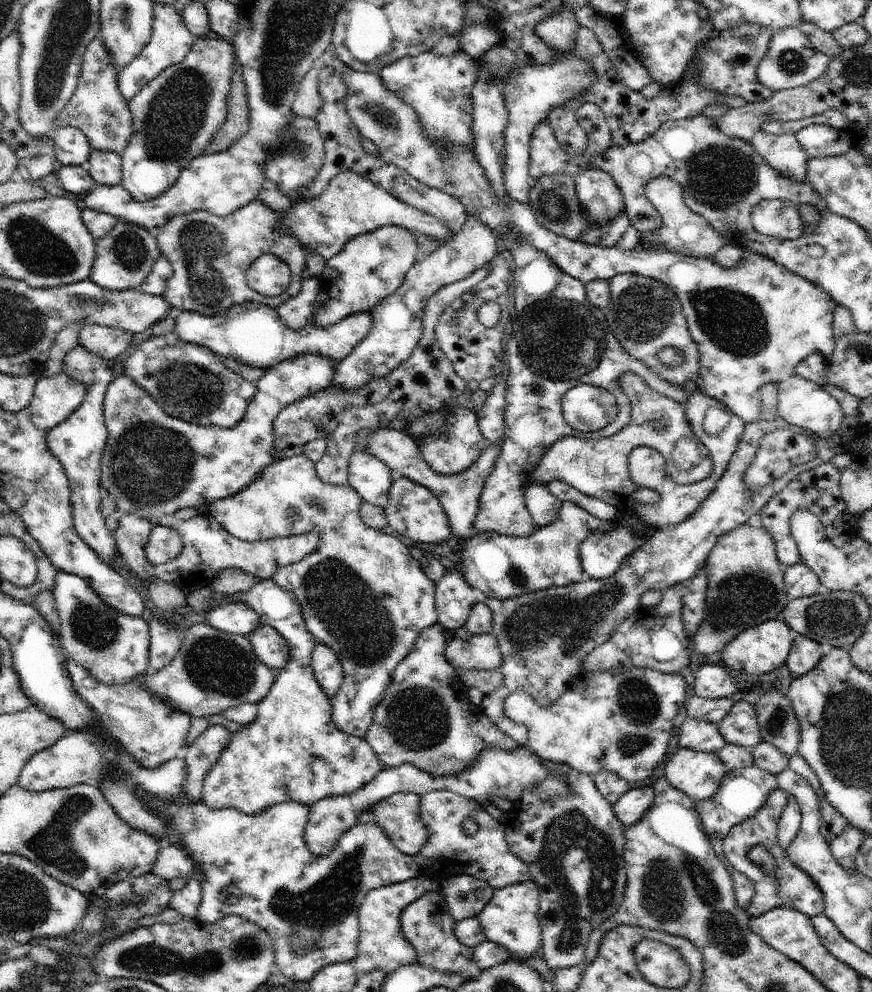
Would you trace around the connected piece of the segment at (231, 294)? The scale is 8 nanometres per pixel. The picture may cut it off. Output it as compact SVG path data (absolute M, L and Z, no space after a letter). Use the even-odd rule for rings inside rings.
M256 199L227 217L217 217L206 211L198 211L168 221L161 229L155 232L159 251L171 262L173 268L172 276L167 282L168 288L162 296L173 306L177 313L192 311L208 317L223 315L230 307L241 305L242 303L262 303L277 309L281 304L294 298L296 293L300 292L302 270L307 268L305 250L297 242L295 236L291 235L282 226L282 221L284 220L282 211L274 210L265 202ZM264 253L275 254L277 257L282 258L291 270L290 286L282 294L274 298L257 293L247 283L247 270Z

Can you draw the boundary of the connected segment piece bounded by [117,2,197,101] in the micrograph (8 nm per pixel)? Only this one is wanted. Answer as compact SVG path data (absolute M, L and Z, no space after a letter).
M153 4L153 29L150 42L141 50L141 53L123 68L117 76L118 86L122 96L131 101L152 79L166 70L169 66L177 65L186 58L197 38L186 28L182 17L173 4Z

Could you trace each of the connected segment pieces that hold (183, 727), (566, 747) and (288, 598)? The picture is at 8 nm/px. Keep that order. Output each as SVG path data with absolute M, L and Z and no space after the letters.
M67 658L66 666L74 690L96 712L110 738L140 766L157 769L183 752L184 740L190 730L190 716L175 711L152 695L143 684L146 674L128 683L110 687L70 658Z
M632 667L626 670L609 671L584 671L580 675L571 678L570 682L565 686L564 694L556 699L549 707L541 707L526 691L518 689L511 692L503 702L503 713L506 718L514 722L525 724L529 730L529 741L527 742L530 749L540 756L544 761L555 761L556 763L566 763L572 768L583 773L598 774L602 769L608 769L610 772L616 773L620 778L627 780L629 783L634 783L637 780L646 780L648 776L652 776L656 768L664 765L664 762L669 755L666 755L666 750L670 748L670 739L676 737L676 729L674 728L674 716L678 714L681 706L685 706L688 699L686 692L686 681L680 673L663 673L654 669Z
M261 579L261 581L252 587L247 593L222 596L221 601L224 603L244 602L244 604L250 606L251 609L254 609L256 614L258 614L260 617L262 624L270 625L272 628L275 628L285 638L285 641L289 646L289 661L281 670L280 674L278 674L278 677L274 681L274 684L272 684L268 694L264 697L264 700L257 704L258 712L256 718L250 722L250 724L241 726L239 731L231 734L231 741L229 742L229 745L223 750L221 757L215 762L215 765L212 766L212 768L208 771L208 774L205 776L200 802L204 803L206 806L209 806L211 809L236 809L247 815L257 815L263 813L269 808L272 808L274 805L283 803L285 800L292 802L296 801L301 805L311 807L319 800L329 797L330 795L350 794L353 790L359 789L361 786L368 784L368 782L370 782L382 769L388 768L386 765L383 765L382 760L375 755L375 752L372 750L372 747L368 744L368 741L365 738L352 736L351 734L341 731L336 726L333 719L333 710L330 698L328 698L327 694L324 692L324 689L316 680L311 665L311 656L314 647L317 644L317 640L308 630L306 622L304 622L301 604L297 601L296 595L292 591L278 586L272 579Z

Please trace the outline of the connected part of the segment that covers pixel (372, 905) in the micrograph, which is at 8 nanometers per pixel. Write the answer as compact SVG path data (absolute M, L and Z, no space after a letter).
M419 876L406 882L393 883L368 892L360 905L359 918L359 943L354 964L359 975L379 970L390 974L401 966L413 965L417 962L417 952L412 943L406 940L401 929L402 911L417 897L429 892L439 892L440 883Z

